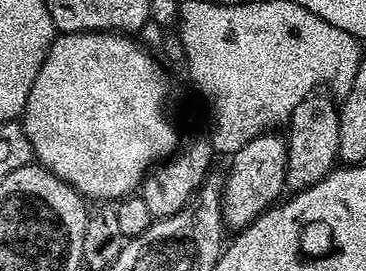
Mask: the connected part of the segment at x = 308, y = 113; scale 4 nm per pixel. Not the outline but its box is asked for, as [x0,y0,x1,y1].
[286,93,340,192]

